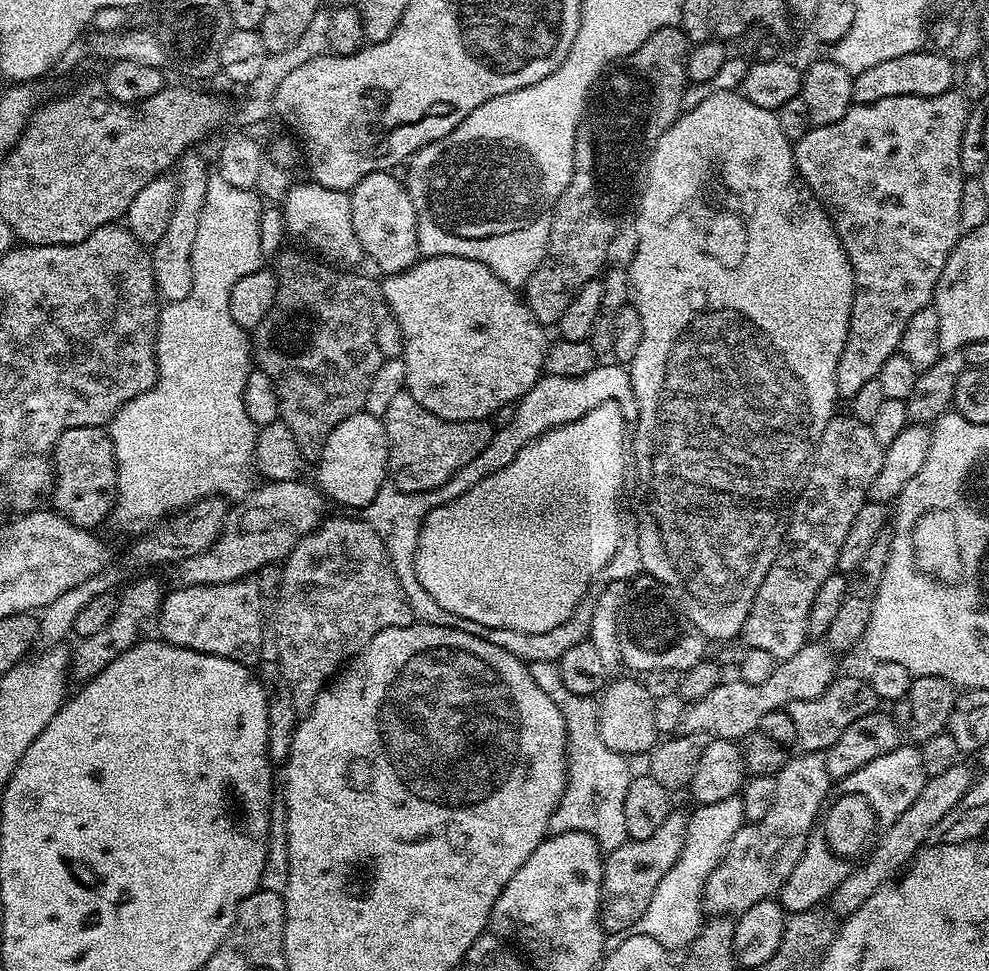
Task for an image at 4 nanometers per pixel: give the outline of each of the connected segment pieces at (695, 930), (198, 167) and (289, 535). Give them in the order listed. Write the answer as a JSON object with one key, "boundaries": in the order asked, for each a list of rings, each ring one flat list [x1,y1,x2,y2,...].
{"boundaries":[[[739,795,722,798,722,802,701,804,693,809,688,816,687,838,682,853,674,866,663,875,662,881,654,890,650,906,632,929,635,935,654,938,669,952,687,949,699,934,704,920,703,894,706,878,710,878,710,874,724,857,728,843,746,822]],[[189,150,178,161,178,171,174,176,176,205,172,211,170,226,166,230,164,239,157,242,150,252,156,291,159,299,164,302,186,298,186,294,190,294,194,286,194,270,192,269,194,234,198,234,198,218,202,210,202,202,206,202,206,186,210,175,210,168,204,165,203,158,195,154,195,151]],[[303,479,264,482,253,487,243,500,233,503,220,536,204,552,180,561,178,571,185,585,225,584,259,573,268,564,288,559,294,546,325,519,325,497,319,487,304,484]]]}

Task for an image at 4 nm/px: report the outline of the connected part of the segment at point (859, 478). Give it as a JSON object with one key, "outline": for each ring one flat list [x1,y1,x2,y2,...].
{"outline":[[850,414,840,415,833,415,826,430,822,430,808,480,792,505,786,543,766,578,762,578,762,586,758,586,758,594,752,599,744,622,743,643,754,650,774,654,777,662,794,658,794,654,809,643,808,619,814,594,818,594,818,586,836,572,842,541,858,510,862,510,868,500,868,491,874,478,878,478,878,470,882,470,885,445,874,438,872,425,863,424]]}

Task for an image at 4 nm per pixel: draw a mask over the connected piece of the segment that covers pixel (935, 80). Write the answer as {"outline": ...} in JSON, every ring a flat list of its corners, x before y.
{"outline":[[921,50,902,54,902,58,889,58,887,62,878,62,870,70,862,70,852,81,852,98,858,104,882,102,882,98,899,96,937,96,953,91,958,80,958,68,943,52]]}

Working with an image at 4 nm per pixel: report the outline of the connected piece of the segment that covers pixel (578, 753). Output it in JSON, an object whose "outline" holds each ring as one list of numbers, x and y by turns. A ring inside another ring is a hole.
{"outline":[[534,662,528,665,528,673,550,697,550,702,558,706,562,722,566,722,568,785,548,823,549,833,585,832,600,843,605,853,612,852,628,839,624,799,626,790,630,790,633,769,628,769,629,761,625,757,602,742,602,734,598,734,600,710,597,701,590,696,573,694,563,684,558,662]]}

